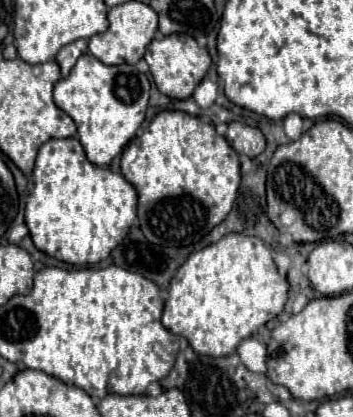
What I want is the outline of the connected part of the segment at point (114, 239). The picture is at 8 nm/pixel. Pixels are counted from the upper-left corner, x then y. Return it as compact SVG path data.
M49 139L37 155L35 169L29 177L29 199L25 207L25 223L29 227L35 247L57 261L69 265L99 263L109 257L109 253L125 239L131 223L137 217L137 193L121 173L113 173L107 167L97 167L87 161L79 139Z

